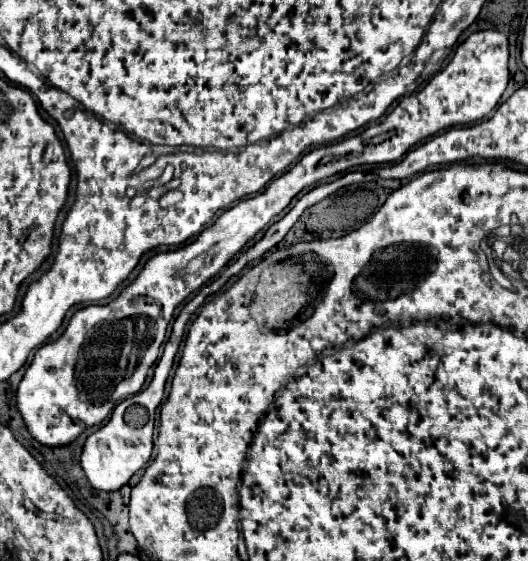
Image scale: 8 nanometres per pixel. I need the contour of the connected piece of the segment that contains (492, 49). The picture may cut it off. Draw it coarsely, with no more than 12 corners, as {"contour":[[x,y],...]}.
{"contour":[[478,30],[424,90],[310,150],[194,242],[80,308],[18,386],[70,444],[142,388],[174,310],[306,186],[484,120],[510,42]]}

